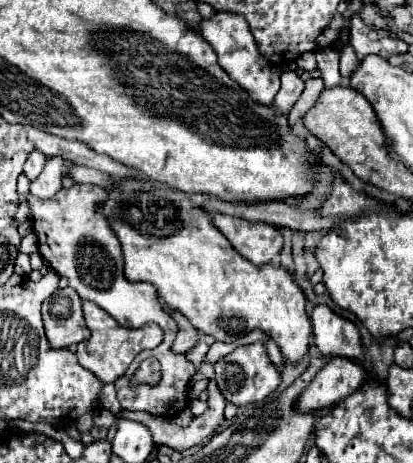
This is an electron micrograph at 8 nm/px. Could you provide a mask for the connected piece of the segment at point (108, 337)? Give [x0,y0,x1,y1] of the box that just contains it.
[76,302,162,384]

